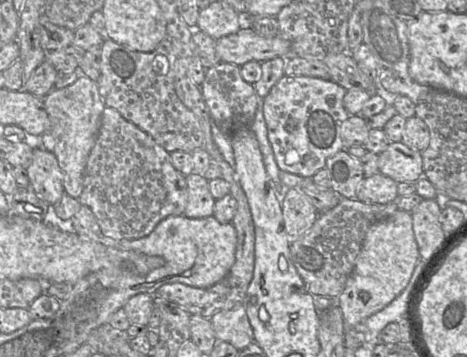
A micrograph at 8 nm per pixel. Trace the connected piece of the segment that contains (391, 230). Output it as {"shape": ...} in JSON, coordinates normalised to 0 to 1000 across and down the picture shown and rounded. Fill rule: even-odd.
{"shape":[[[852,585],[827,613],[801,622],[786,644],[758,754],[722,835],[739,930],[844,840],[874,796],[897,723],[876,594]]]}

